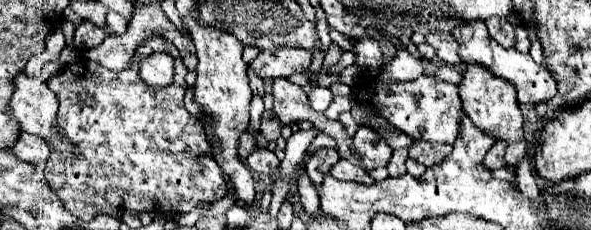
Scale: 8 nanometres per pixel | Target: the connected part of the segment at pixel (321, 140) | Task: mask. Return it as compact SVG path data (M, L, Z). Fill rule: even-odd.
M320 132L320 134L318 134L314 140L312 140L312 144L310 144L310 152L318 150L318 148L322 148L322 146L330 146L330 148L336 148L336 140L334 140L334 138L330 138L328 134Z

